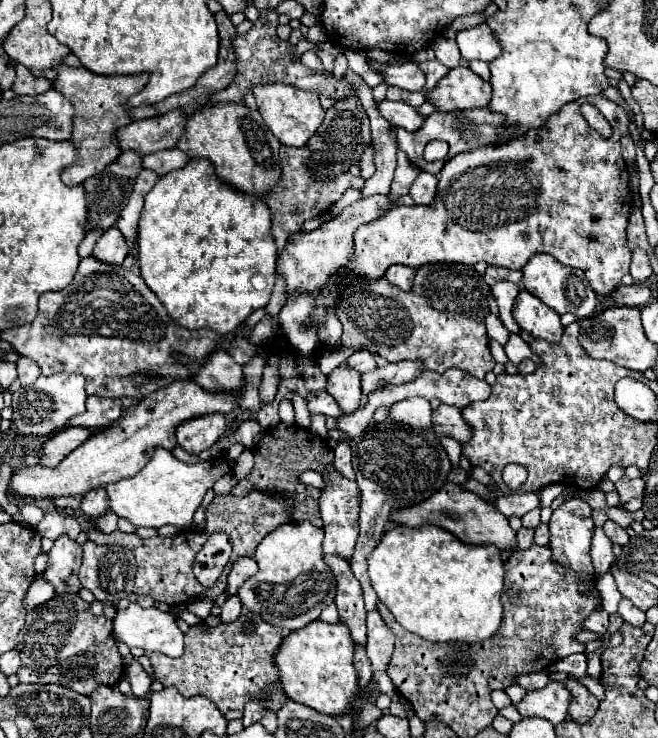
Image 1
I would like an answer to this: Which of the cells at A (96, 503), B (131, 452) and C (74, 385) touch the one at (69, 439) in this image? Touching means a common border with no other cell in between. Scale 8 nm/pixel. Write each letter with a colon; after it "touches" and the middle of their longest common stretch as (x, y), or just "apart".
A: apart
B: touches (68, 453)
C: touches (56, 430)

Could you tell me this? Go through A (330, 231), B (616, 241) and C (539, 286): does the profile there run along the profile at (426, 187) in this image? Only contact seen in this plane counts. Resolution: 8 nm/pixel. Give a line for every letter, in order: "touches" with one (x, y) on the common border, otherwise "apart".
A: apart
B: touches (433, 196)
C: apart

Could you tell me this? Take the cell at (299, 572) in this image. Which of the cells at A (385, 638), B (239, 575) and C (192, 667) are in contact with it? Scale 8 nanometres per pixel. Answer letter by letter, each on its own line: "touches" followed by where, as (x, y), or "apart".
A: apart
B: touches (251, 576)
C: touches (264, 619)

